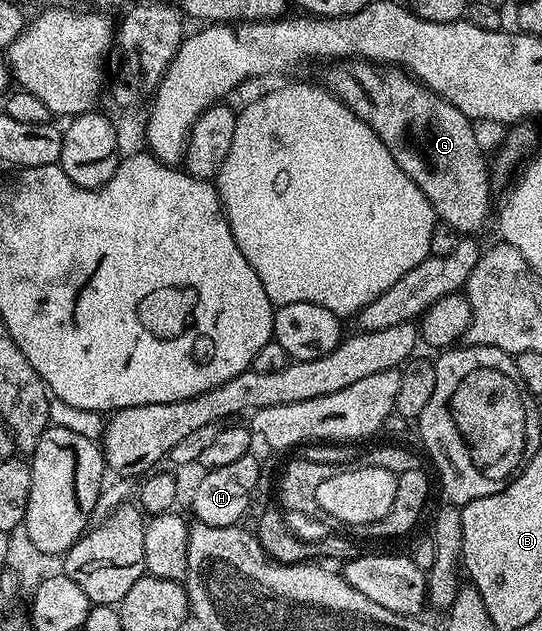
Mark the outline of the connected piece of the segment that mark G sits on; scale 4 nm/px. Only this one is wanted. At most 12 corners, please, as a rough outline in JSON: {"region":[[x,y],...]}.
{"region":[[331,61],[322,86],[393,153],[438,222],[493,215],[476,124],[414,75]]}

